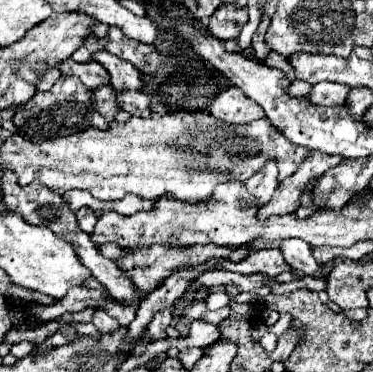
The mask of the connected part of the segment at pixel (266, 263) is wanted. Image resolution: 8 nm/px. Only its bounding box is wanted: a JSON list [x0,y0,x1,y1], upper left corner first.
[200,249,290,277]

